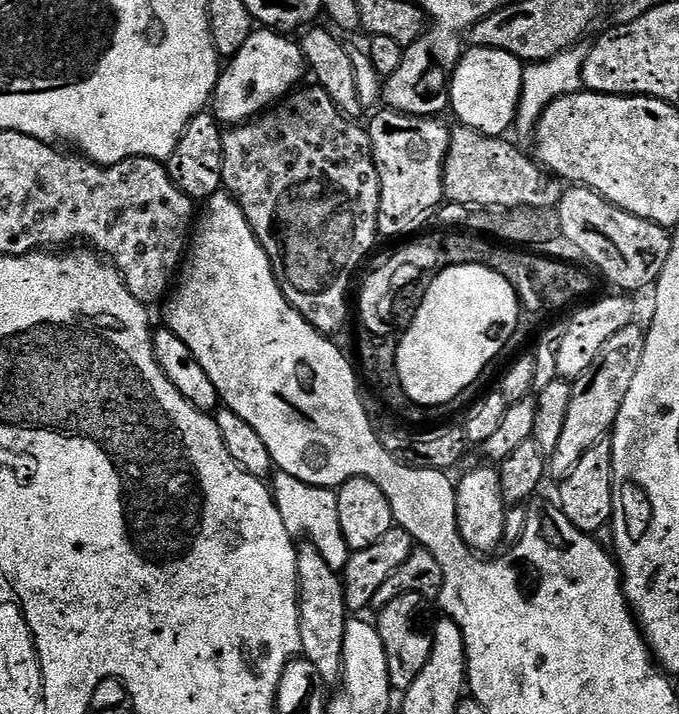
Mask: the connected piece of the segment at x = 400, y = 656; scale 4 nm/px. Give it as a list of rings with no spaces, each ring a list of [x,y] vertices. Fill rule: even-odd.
[[[423,592],[399,593],[394,602],[379,609],[380,617],[375,617],[374,620],[378,634],[382,638],[382,646],[386,650],[388,677],[393,689],[400,694],[414,685],[414,680],[425,669],[426,662],[430,659],[433,633],[430,631],[430,624],[424,621],[428,616],[428,604],[424,600],[427,599]]]

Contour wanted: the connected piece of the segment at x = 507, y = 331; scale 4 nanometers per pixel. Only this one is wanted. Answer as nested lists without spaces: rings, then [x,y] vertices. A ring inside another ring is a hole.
[[[477,264],[444,266],[437,276],[431,277],[418,314],[412,317],[412,324],[399,337],[396,345],[396,369],[404,395],[409,396],[413,404],[420,404],[429,410],[458,399],[487,370],[488,363],[511,342],[520,324],[520,316],[520,299],[516,297],[511,280],[502,278],[502,274]]]

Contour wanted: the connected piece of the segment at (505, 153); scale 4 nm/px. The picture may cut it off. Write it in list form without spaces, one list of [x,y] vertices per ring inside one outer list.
[[[456,126],[451,129],[452,146],[448,154],[448,163],[444,165],[444,199],[449,204],[464,204],[467,208],[485,210],[507,210],[510,208],[546,208],[555,209],[564,197],[565,181],[559,176],[549,175],[531,155],[515,148],[508,138],[487,136],[473,128]]]

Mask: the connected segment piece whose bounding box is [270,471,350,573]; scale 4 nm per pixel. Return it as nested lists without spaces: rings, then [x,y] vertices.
[[[277,471],[271,477],[270,487],[278,506],[278,514],[282,514],[282,522],[286,522],[288,533],[293,538],[303,538],[307,543],[313,544],[318,554],[326,558],[326,566],[330,566],[335,572],[343,573],[348,564],[350,549],[342,534],[342,522],[338,522],[336,492],[330,488],[319,488],[313,484],[307,484],[294,478],[294,474],[281,471]]]

